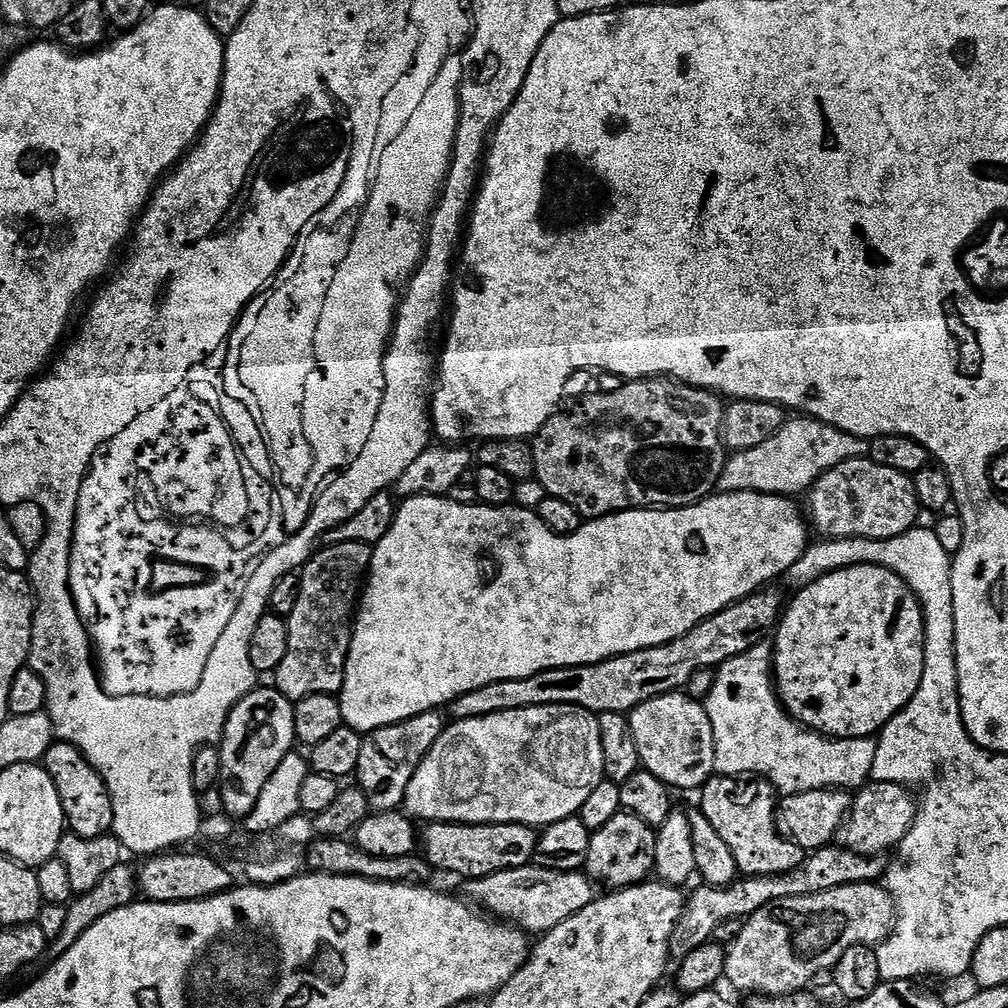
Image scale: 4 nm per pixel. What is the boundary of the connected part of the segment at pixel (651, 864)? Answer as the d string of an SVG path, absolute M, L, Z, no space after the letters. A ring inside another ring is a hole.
M621 810L606 826L592 833L587 875L597 885L609 884L607 887L612 890L645 883L656 871L656 834L657 829L642 822L642 818Z

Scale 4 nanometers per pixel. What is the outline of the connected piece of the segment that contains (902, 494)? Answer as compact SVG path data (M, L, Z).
M871 458L847 460L834 466L812 483L806 499L806 516L811 527L829 540L840 536L867 540L894 538L917 527L919 520L916 519L922 515L915 479L909 473L890 470L890 466L882 466Z

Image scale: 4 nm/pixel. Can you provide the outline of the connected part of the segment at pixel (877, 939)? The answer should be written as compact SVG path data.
M879 883L871 884L851 884L850 886L838 886L834 890L826 890L825 892L815 892L814 894L806 894L798 898L782 898L775 900L772 904L762 906L762 910L758 910L752 916L747 917L743 921L740 933L736 936L736 941L727 949L727 960L725 962L724 975L727 982L733 984L738 991L743 994L759 994L762 996L789 996L794 992L798 992L809 987L808 983L815 978L819 972L831 973L836 967L836 963L845 954L846 950L850 950L856 944L864 944L875 946L881 944L892 935L893 927L896 923L896 907L892 901L892 895L889 894L887 887L881 886Z

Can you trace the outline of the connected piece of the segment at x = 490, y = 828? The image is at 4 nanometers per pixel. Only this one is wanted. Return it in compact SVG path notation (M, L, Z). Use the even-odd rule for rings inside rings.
M432 822L422 832L422 856L433 869L453 872L468 880L480 880L502 870L533 863L537 829L529 824L446 824Z

